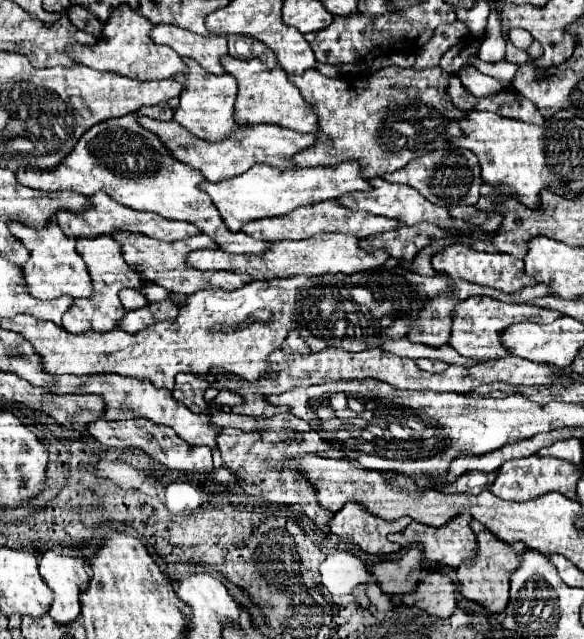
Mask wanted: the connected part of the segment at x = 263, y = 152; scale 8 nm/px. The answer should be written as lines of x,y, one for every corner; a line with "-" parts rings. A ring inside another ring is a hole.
141,115
139,121
145,129
149,129
151,133
157,133
157,137
161,137
161,141
165,141
165,147
169,149
169,153
173,153
173,157
177,157
177,161
189,165
191,169
197,169
211,183
241,175
247,169
251,169
255,163
267,163
267,165
273,165
279,169
291,169
293,167
291,157
297,151
307,149
309,145
315,143
315,139
327,141
327,137
323,133
303,135
297,131
281,129
277,125
253,125
247,129
237,129
237,133
233,133
233,137
225,137
221,141
209,143
209,141
201,141
201,139
193,137
191,133
187,133
187,129
183,129
175,121
157,121
157,119
151,119
145,115

